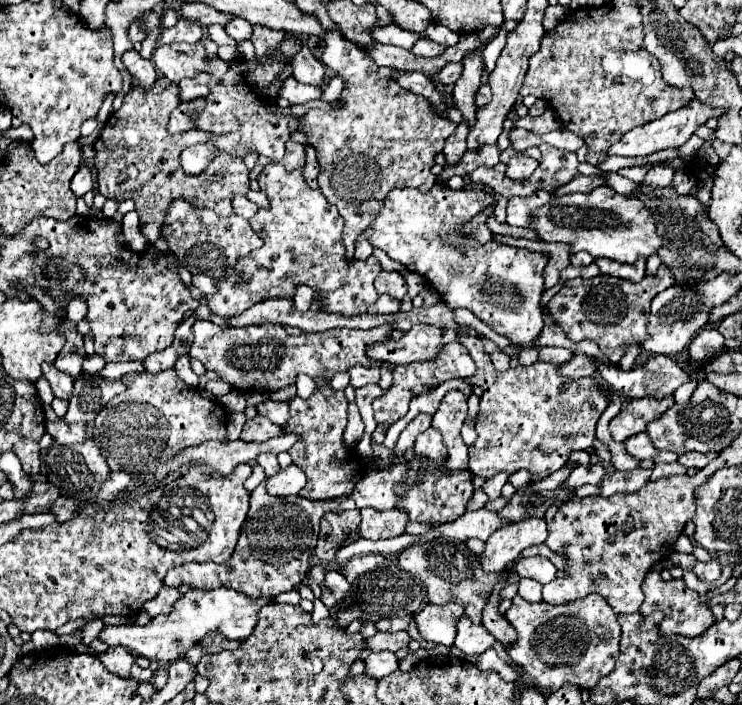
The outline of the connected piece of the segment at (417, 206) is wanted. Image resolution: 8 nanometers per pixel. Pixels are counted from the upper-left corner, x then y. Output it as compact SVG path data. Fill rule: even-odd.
M436 184L430 192L424 194L412 188L396 188L384 198L382 208L370 226L372 236L368 238L368 242L374 248L384 250L392 260L404 264L410 272L418 272L420 276L424 276L450 308L468 308L496 334L512 340L512 344L518 344L520 348L534 348L544 326L540 296L544 290L542 272L548 264L548 256L524 248L504 246L496 240L490 240L486 246L478 246L478 242L466 242L466 246L458 246L458 250L454 250L454 246L446 246L446 242L454 242L454 238L460 238L458 230L464 222L468 222L488 206L494 206L494 196L482 190L450 190L442 184Z

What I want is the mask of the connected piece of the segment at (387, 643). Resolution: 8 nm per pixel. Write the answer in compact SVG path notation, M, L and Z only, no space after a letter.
M378 632L376 636L368 638L364 642L364 648L372 650L372 652L380 652L380 650L390 650L390 652L396 652L400 648L406 648L410 642L410 636L406 632L394 632L394 634L384 634L384 632Z

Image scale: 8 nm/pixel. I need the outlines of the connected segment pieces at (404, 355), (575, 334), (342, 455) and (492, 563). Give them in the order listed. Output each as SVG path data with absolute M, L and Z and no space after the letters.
M412 326L400 340L382 340L366 348L366 356L376 362L412 364L426 362L442 348L442 330L438 326Z
M661 264L656 274L646 274L640 282L628 282L604 274L590 280L576 278L560 288L560 292L548 302L548 310L572 342L592 340L600 346L610 362L620 362L630 342L646 340L650 302L656 294L670 288L672 284L672 272L664 264Z
M316 382L316 390L308 400L302 400L300 396L294 396L288 400L290 406L290 418L282 426L282 434L292 432L300 434L300 440L288 450L292 456L292 462L300 466L308 482L300 490L302 498L308 500L330 500L340 496L350 496L356 488L356 484L364 478L364 472L370 464L366 464L354 448L344 446L344 428L346 428L346 408L348 400L342 390L332 390L330 382Z
M526 518L496 530L484 546L484 552L478 554L484 572L500 572L510 562L516 562L520 552L528 546L542 544L548 536L546 522L540 518Z

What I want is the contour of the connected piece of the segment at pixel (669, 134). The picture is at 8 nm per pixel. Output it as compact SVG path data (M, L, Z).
M692 100L690 104L682 106L680 110L674 110L670 114L666 114L664 118L658 118L654 122L648 122L646 126L634 128L630 132L626 132L612 148L610 154L614 156L646 156L658 150L666 150L666 148L680 148L694 132L698 126L706 124L710 118L720 118L726 110L724 108L714 108L710 104L704 104L700 100Z

